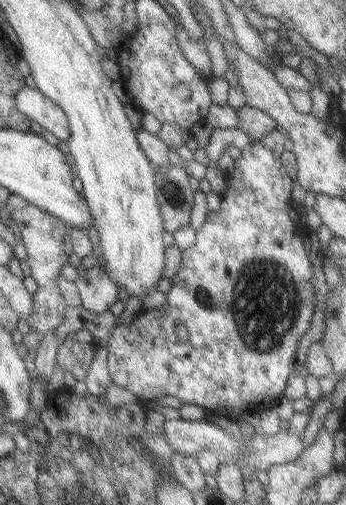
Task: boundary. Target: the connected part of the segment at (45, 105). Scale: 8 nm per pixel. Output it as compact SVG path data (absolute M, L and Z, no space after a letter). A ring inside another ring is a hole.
M28 84L16 95L18 110L31 121L39 123L43 129L51 131L60 141L67 141L70 136L68 117L54 101L42 94L35 86Z

